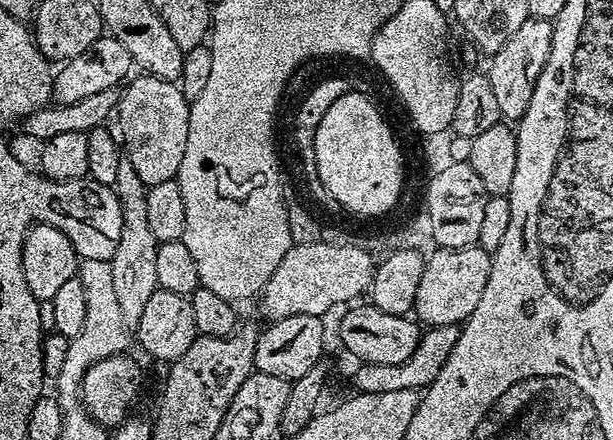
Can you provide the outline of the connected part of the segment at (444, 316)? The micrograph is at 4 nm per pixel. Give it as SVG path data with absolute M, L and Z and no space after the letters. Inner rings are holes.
M476 245L459 249L437 247L433 252L428 252L423 277L419 281L419 290L415 292L412 314L426 328L458 326L464 323L471 317L471 313L475 313L479 297L483 297L483 289L487 289L487 277L491 277L492 260L490 252Z

